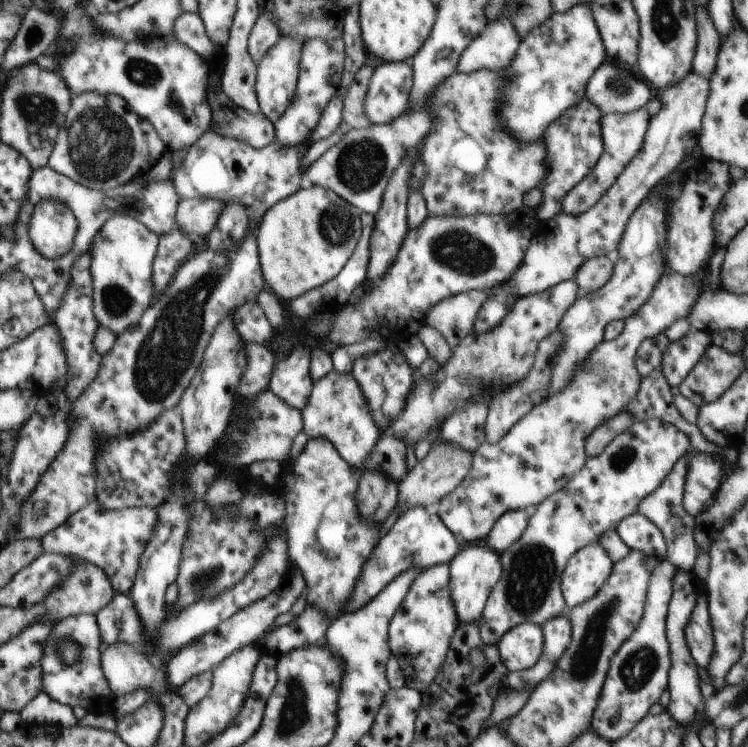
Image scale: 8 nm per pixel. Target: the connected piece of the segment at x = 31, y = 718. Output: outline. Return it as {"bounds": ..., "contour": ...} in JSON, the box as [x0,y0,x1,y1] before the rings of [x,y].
{"bounds":[19,692,79,728],"contour":[[[42,692],[34,701],[28,702],[24,710],[19,712],[24,723],[49,724],[63,726],[64,728],[75,727],[79,722],[74,716],[71,706],[66,706],[52,700],[48,694]]]}

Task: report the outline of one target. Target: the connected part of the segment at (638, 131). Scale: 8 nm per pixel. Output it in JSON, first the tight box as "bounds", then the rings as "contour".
{"bounds":[562,108,650,216],"contour":[[[640,108],[630,114],[610,113],[602,115],[600,126],[602,126],[602,142],[604,152],[598,160],[598,164],[592,169],[580,184],[577,184],[562,200],[562,211],[572,216],[578,216],[586,210],[590,210],[604,193],[614,184],[614,181],[622,174],[627,164],[640,152],[646,131],[649,127],[650,115],[646,108]]]}

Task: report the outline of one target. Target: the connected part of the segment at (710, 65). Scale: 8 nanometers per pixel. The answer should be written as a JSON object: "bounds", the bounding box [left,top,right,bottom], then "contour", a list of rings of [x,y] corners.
{"bounds":[692,6,721,79],"contour":[[[707,6],[696,7],[695,17],[698,42],[692,60],[692,71],[702,78],[709,79],[717,65],[721,36],[710,19]]]}

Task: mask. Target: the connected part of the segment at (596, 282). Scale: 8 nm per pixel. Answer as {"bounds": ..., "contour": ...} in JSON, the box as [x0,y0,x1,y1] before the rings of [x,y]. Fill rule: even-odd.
{"bounds":[574,256,613,294],"contour":[[[606,256],[588,259],[580,265],[574,280],[581,294],[594,292],[602,288],[610,280],[613,264]]]}

